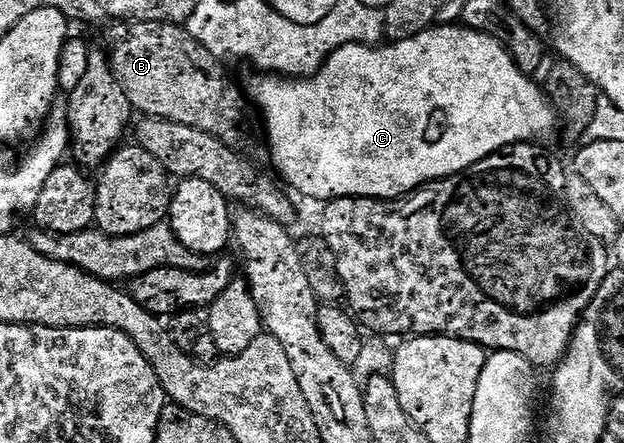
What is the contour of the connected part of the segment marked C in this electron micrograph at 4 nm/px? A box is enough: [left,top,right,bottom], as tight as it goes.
[254,24,556,203]

